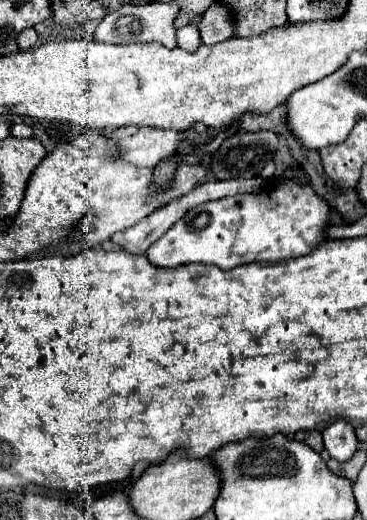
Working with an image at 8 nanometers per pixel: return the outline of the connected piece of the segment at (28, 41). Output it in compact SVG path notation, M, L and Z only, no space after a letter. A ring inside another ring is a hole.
M33 27L23 29L23 31L19 33L19 37L17 37L17 45L19 45L19 49L21 49L21 51L31 49L35 43L37 43L37 31L35 31Z

